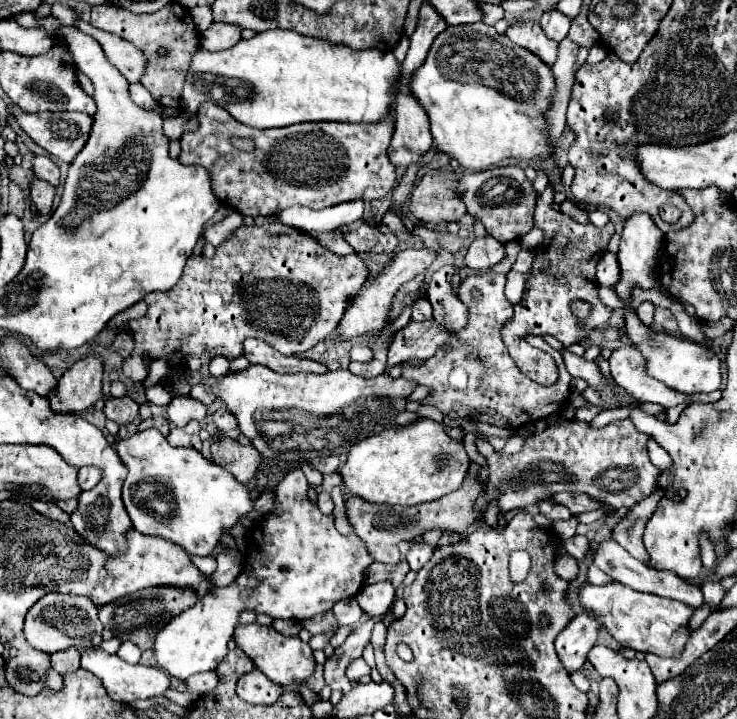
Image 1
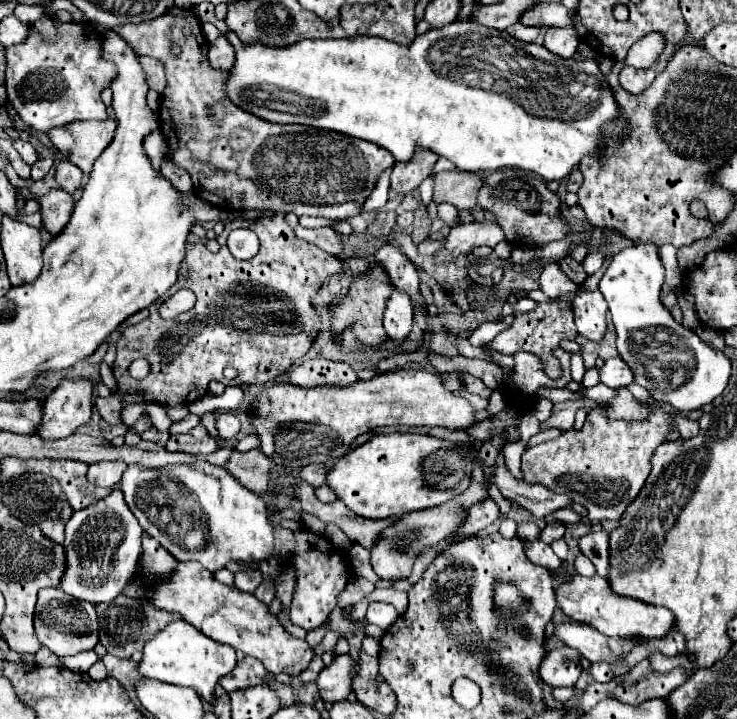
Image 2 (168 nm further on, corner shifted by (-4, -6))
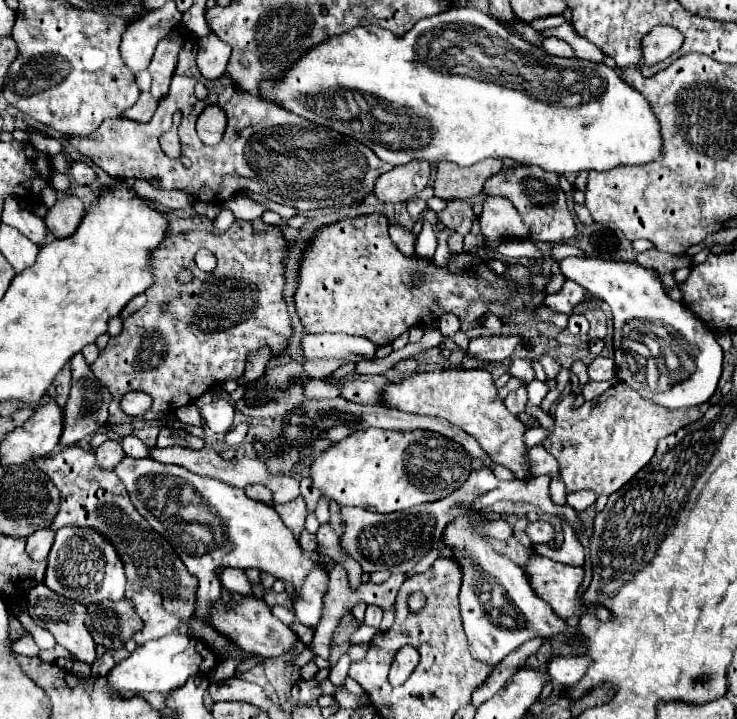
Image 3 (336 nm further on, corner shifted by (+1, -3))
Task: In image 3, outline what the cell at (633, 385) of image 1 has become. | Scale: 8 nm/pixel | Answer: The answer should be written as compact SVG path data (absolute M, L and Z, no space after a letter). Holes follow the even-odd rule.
M596 357L590 365L588 365L588 377L592 381L608 381L616 375L616 365L612 357Z

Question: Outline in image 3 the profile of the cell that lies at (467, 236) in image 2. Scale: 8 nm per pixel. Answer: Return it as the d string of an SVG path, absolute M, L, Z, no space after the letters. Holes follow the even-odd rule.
M486 197L484 211L480 215L480 231L488 243L526 239L530 235L530 229L522 225L512 201L506 201L504 197Z

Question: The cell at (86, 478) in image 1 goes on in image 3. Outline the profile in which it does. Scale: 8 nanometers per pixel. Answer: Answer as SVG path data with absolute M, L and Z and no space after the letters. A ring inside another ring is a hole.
M108 439L104 441L98 449L96 449L96 459L100 463L100 467L104 467L106 471L112 471L114 465L118 465L118 461L124 457L122 445L116 439Z

